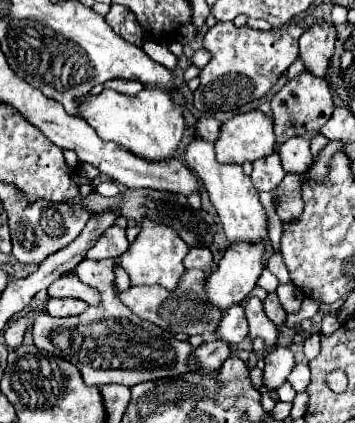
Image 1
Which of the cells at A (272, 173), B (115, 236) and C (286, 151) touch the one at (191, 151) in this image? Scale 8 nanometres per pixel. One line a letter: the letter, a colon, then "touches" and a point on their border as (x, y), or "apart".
A: touches (253, 183)
B: apart
C: apart

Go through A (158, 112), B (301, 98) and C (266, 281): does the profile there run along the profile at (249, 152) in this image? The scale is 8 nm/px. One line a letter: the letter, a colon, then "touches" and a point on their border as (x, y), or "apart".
A: apart
B: touches (273, 129)
C: apart

